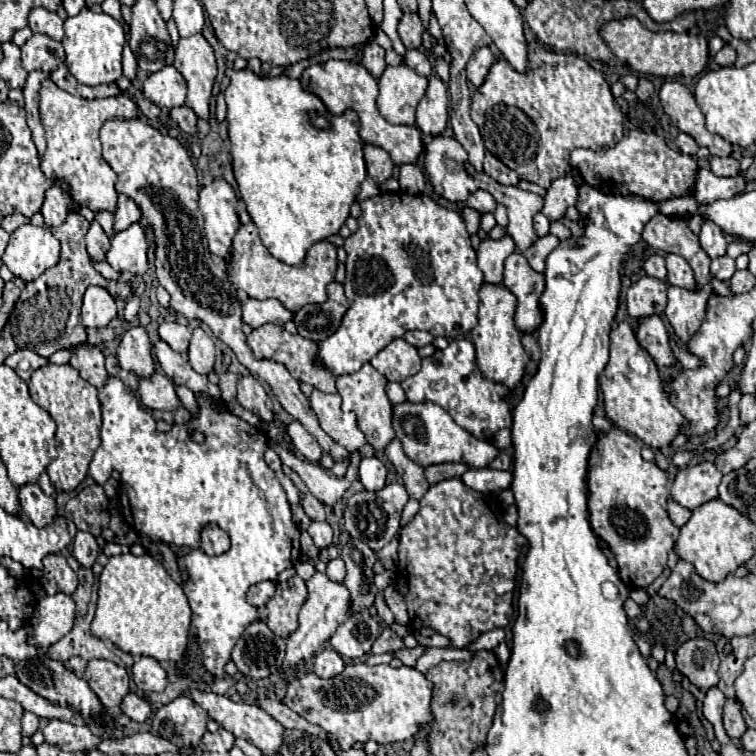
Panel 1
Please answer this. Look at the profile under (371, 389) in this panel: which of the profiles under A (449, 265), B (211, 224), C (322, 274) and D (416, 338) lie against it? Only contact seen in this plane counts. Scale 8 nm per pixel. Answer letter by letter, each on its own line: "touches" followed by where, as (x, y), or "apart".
A: touches (354, 372)
B: apart
C: apart
D: apart

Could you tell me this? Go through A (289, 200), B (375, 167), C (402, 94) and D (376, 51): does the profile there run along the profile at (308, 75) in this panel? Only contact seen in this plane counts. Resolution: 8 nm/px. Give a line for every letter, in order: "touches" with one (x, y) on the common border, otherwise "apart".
A: touches (334, 113)
B: touches (382, 149)
C: touches (382, 114)
D: touches (368, 70)

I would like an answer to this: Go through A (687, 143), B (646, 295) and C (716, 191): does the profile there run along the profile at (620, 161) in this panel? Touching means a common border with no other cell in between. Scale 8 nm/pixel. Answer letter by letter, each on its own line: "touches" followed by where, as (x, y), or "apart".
A: touches (684, 153)
B: apart
C: touches (695, 175)

